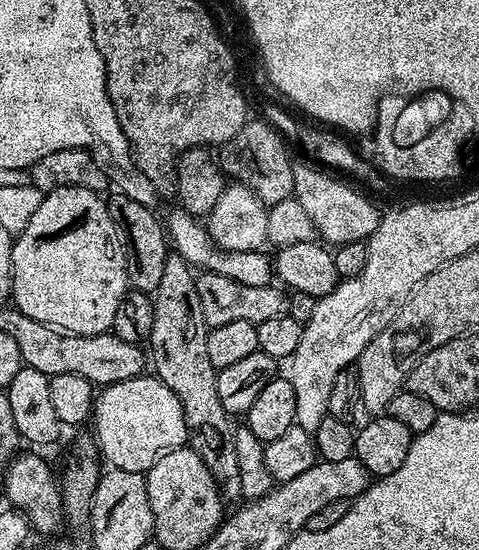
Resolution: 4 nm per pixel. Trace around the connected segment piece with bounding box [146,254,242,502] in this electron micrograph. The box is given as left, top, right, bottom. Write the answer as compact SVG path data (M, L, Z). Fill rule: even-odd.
M175 254L166 258L166 270L162 282L158 282L152 301L154 306L154 330L146 341L150 349L150 364L154 374L178 398L182 414L188 427L188 444L202 458L206 470L220 488L225 501L241 499L242 478L238 478L238 458L234 454L233 417L218 402L216 385L217 369L210 362L210 353L206 351L206 338L210 331L204 323L202 302L198 302L198 286L192 265Z

